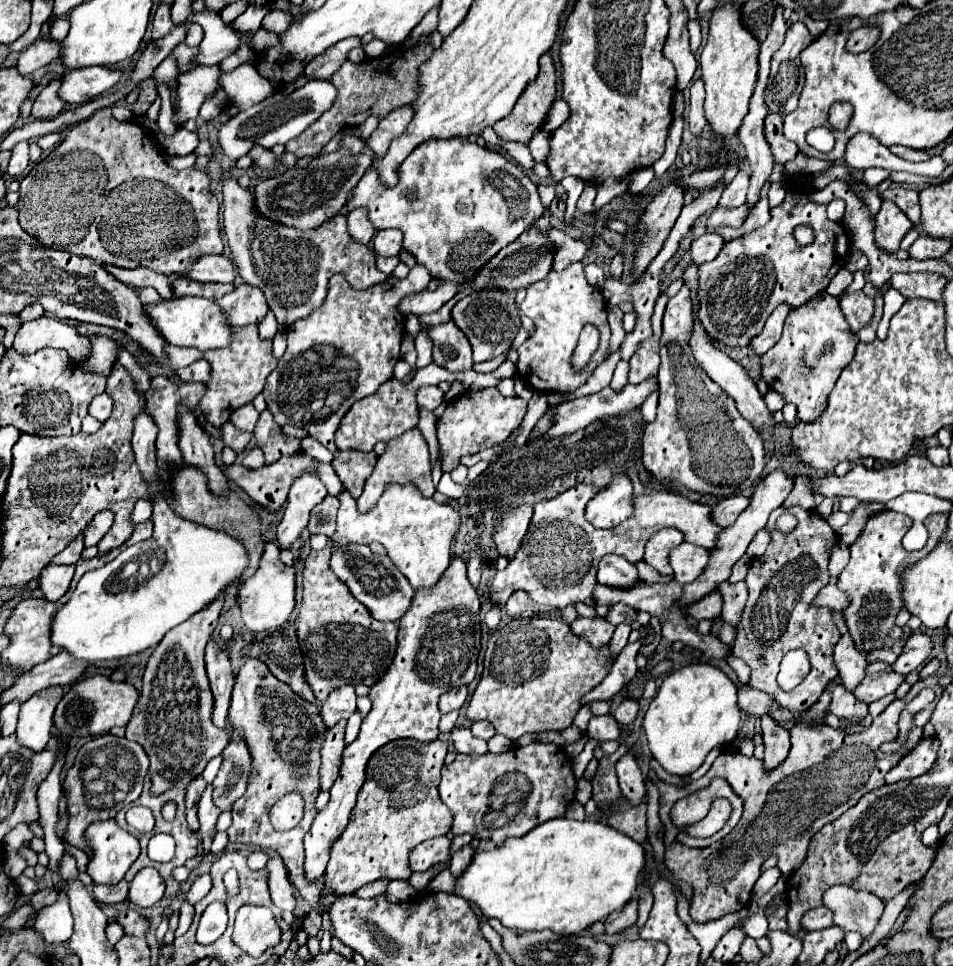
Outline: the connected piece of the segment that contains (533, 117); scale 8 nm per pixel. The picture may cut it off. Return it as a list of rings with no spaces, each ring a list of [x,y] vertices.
[[[547,51],[543,57],[539,60],[539,72],[537,79],[533,83],[529,83],[529,87],[525,87],[525,91],[521,93],[521,99],[517,99],[513,111],[497,121],[493,125],[495,133],[503,139],[503,141],[515,141],[515,143],[523,143],[523,145],[529,145],[531,137],[535,131],[543,129],[545,125],[545,119],[547,119],[547,113],[555,101],[555,91],[557,91],[557,77],[555,77],[555,65],[553,65],[553,57],[551,53]]]

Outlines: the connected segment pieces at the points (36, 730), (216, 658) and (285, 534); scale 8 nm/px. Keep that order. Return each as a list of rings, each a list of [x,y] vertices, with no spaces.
[[[62,686],[49,687],[29,697],[21,705],[19,723],[17,723],[17,739],[23,747],[29,747],[33,751],[45,749],[47,739],[51,735],[53,711],[57,703],[63,699],[64,694]]]
[[[213,637],[209,639],[205,647],[205,663],[207,663],[207,675],[211,683],[211,693],[213,693],[213,723],[221,729],[227,729],[227,711],[229,711],[229,699],[231,699],[231,689],[233,689],[233,673],[227,655],[215,645]]]
[[[303,473],[291,487],[289,491],[289,499],[283,511],[283,519],[277,525],[277,539],[275,543],[279,545],[279,549],[289,549],[295,539],[301,535],[301,531],[307,525],[309,519],[309,511],[323,501],[323,497],[327,495],[325,485],[311,473]]]

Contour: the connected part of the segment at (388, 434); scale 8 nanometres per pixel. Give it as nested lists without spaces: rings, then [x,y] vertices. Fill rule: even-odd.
[[[503,361],[495,371],[491,373],[477,373],[477,371],[467,371],[467,373],[451,373],[445,371],[445,367],[437,367],[435,363],[417,369],[413,379],[409,383],[401,379],[389,379],[385,381],[377,393],[361,399],[361,403],[355,403],[347,413],[345,419],[341,419],[341,427],[337,427],[335,443],[339,449],[357,449],[357,451],[371,451],[377,441],[389,441],[403,431],[411,429],[417,425],[419,419],[419,407],[415,401],[417,389],[423,385],[439,385],[441,381],[461,381],[467,389],[483,389],[483,387],[495,387],[497,379],[513,377],[515,375],[515,365],[511,361]]]

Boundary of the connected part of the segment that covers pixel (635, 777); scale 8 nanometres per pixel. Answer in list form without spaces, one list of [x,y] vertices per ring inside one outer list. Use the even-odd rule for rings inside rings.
[[[627,751],[619,761],[617,761],[617,777],[619,777],[619,787],[621,793],[631,799],[631,801],[641,801],[645,795],[645,785],[643,785],[643,775],[637,763],[637,757]]]

